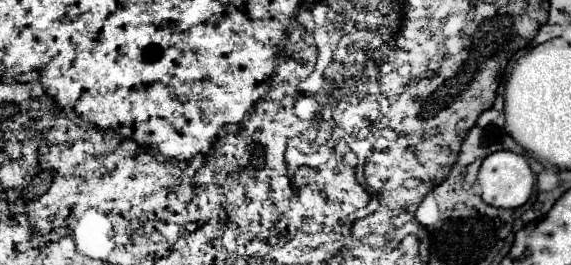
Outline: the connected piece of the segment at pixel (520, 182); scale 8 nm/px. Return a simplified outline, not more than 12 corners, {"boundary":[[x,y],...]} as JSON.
{"boundary":[[488,155],[478,173],[492,207],[522,207],[534,189],[528,161]]}

